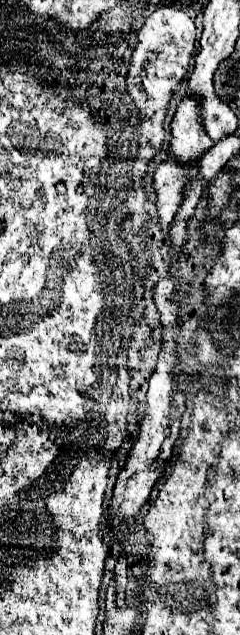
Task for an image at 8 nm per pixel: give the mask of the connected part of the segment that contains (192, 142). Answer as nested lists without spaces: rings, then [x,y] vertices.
[[[189,95],[177,107],[171,121],[171,155],[177,161],[191,163],[213,145],[201,123],[201,105],[203,101],[197,95]]]

